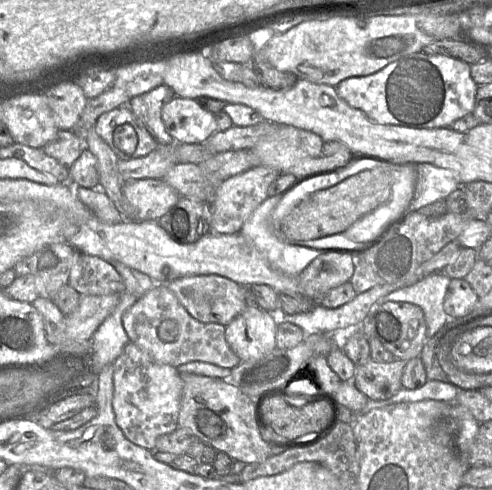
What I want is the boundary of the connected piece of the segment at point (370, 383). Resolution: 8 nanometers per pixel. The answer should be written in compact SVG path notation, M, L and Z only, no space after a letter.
M371 358L356 366L353 383L368 399L380 401L394 396L401 388L405 362L377 362Z

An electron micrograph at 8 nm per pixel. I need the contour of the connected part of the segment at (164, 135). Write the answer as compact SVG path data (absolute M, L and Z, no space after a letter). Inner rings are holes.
M162 84L149 92L133 97L128 103L135 117L141 121L159 145L175 143L162 120L162 108L174 96L176 95L173 90Z

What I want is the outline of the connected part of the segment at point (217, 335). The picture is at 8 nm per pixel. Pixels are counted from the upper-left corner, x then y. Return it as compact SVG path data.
M166 284L155 285L138 296L137 301L123 314L122 322L130 342L146 351L158 363L177 368L200 361L228 369L234 369L242 363L226 341L226 327L193 318Z

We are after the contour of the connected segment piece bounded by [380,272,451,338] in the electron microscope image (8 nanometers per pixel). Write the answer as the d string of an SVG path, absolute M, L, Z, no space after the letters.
M434 273L418 282L397 289L380 299L380 302L409 302L419 306L427 324L427 337L432 338L451 318L444 310L444 298L451 279L444 273Z

